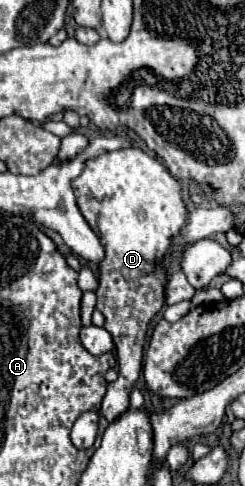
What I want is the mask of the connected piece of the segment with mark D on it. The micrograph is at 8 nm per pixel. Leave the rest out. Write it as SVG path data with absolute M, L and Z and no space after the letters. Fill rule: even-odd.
M134 147L90 159L72 187L82 215L98 233L106 251L104 265L100 265L96 309L106 319L104 329L114 339L120 369L118 379L108 385L100 411L106 419L116 421L124 409L130 409L130 391L140 377L148 325L166 303L166 271L162 261L172 253L168 237L184 227L188 205L180 181L168 173L166 165L158 157Z

